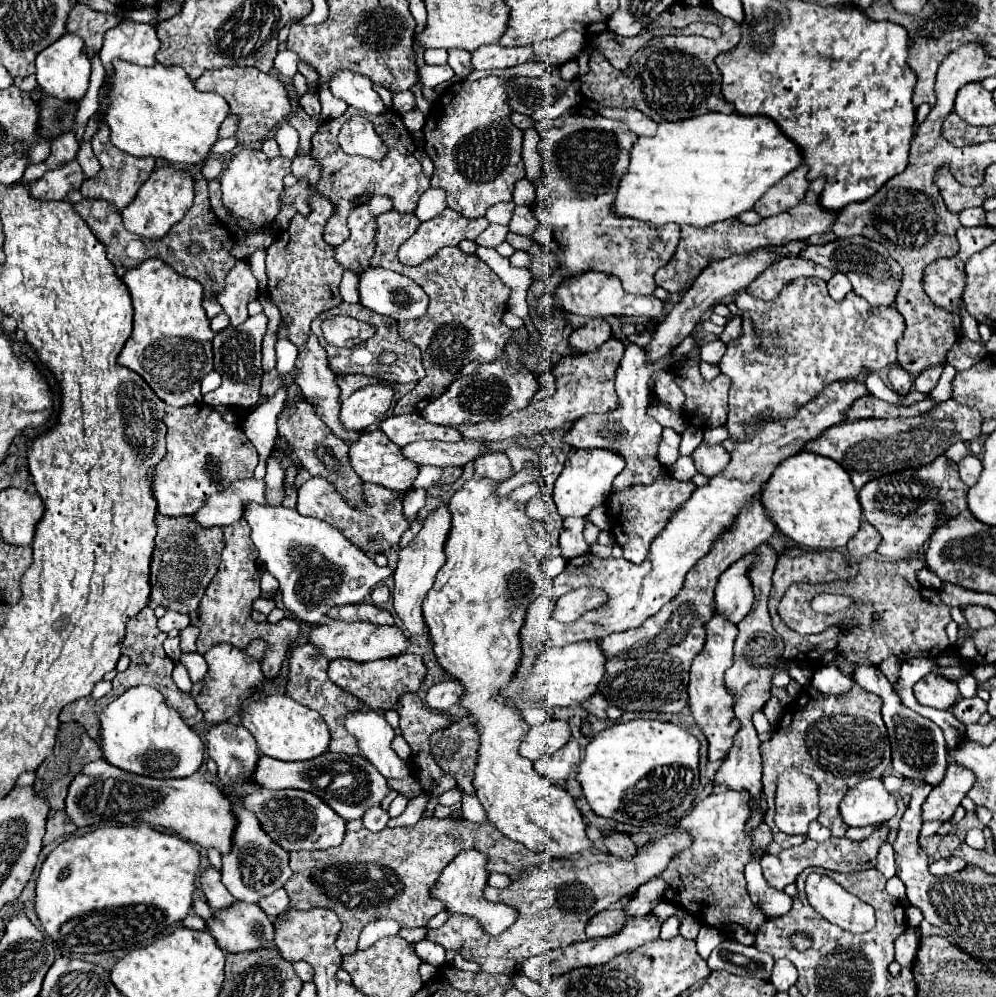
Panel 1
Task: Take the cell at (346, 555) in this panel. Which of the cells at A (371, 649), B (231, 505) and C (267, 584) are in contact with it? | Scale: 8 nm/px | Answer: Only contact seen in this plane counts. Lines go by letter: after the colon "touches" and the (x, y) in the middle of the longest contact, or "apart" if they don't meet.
A: touches (319, 621)
B: touches (251, 503)
C: touches (274, 577)

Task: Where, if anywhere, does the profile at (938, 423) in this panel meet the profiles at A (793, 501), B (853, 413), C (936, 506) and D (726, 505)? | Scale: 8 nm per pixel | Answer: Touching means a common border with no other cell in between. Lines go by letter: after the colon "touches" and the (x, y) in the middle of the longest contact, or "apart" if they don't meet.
A: touches (835, 462)
B: touches (891, 417)
C: touches (899, 470)
D: touches (821, 433)

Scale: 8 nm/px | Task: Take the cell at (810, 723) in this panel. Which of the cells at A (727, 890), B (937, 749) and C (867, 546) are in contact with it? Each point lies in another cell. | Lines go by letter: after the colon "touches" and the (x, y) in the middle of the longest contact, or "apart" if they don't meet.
A: touches (770, 827)
B: touches (881, 718)
C: apart

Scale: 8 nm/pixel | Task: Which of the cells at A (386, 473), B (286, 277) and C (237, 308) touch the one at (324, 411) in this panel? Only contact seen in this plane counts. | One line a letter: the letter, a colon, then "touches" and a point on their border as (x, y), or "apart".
A: touches (356, 440)
B: touches (305, 341)
C: apart

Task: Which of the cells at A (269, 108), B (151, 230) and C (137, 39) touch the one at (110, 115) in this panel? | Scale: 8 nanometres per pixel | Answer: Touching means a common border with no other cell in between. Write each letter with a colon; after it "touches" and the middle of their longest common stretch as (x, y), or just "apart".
A: touches (215, 92)
B: touches (180, 167)
C: touches (128, 62)

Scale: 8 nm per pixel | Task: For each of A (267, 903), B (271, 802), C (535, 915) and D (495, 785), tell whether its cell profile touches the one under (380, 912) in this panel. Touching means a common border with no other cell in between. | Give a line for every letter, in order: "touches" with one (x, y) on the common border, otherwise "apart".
A: touches (288, 895)
B: touches (321, 849)
C: touches (531, 865)
D: touches (520, 842)

